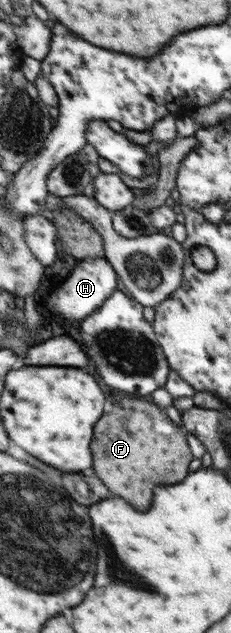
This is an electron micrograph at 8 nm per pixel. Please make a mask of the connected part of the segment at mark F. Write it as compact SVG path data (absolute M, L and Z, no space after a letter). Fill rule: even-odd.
M135 398L113 402L109 412L99 418L91 450L95 450L95 476L111 494L127 498L135 510L147 510L153 486L181 482L191 462L185 432L161 414L157 405Z

